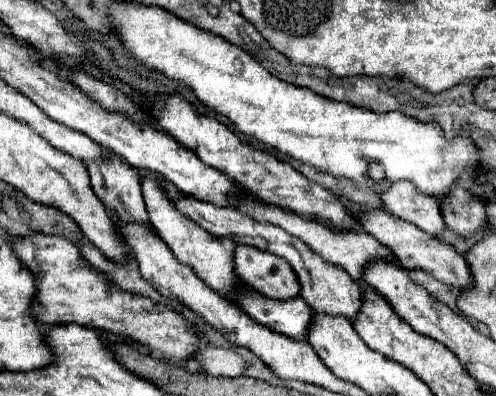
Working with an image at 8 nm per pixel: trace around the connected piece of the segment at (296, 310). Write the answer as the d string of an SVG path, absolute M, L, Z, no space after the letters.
M243 292L237 302L255 322L271 328L273 332L297 340L307 340L309 322L315 314L305 304L305 300L301 300L301 296L281 302L271 300L259 292Z

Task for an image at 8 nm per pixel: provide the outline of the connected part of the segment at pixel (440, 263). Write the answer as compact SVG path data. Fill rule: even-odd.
M367 210L365 214L357 216L361 228L365 228L365 232L369 232L371 236L375 236L381 244L385 244L395 258L401 262L401 266L405 270L423 270L431 276L435 276L437 280L441 280L443 284L455 286L459 290L469 290L473 288L473 276L469 272L469 264L465 262L463 254L459 254L453 246L449 246L447 242L429 236L427 232L421 232L417 226L399 220L397 216L391 216L387 210Z

